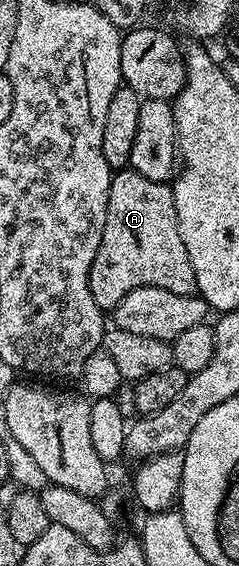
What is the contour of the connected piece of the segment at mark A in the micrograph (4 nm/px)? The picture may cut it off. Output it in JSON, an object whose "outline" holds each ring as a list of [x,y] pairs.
{"outline":[[[121,169],[113,175],[113,180],[109,186],[109,196],[107,197],[107,221],[103,225],[103,241],[99,245],[99,253],[95,253],[95,261],[91,261],[89,288],[91,289],[91,297],[95,297],[95,305],[99,305],[102,312],[109,313],[112,312],[114,307],[119,305],[119,301],[123,301],[123,297],[127,293],[131,293],[131,289],[139,289],[140,287],[158,287],[159,289],[167,289],[171,293],[179,293],[180,295],[197,294],[195,269],[191,269],[191,257],[183,245],[183,237],[179,237],[179,221],[177,220],[177,214],[175,213],[175,197],[173,196],[172,186],[170,186],[169,183],[151,181],[151,177],[143,177],[143,173],[139,173],[138,171]]]}

